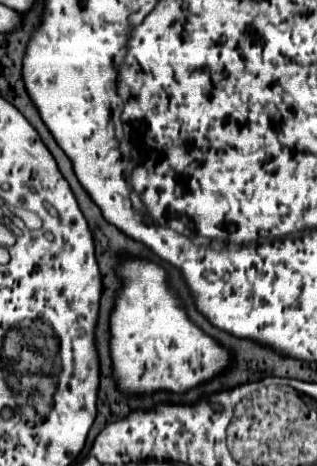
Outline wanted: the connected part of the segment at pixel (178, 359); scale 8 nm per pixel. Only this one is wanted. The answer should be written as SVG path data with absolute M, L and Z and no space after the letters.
M127 260L119 268L125 288L119 292L111 314L113 376L123 392L155 392L161 388L185 392L221 372L231 356L213 338L203 334L181 308L179 298L167 286L165 270L145 260Z

